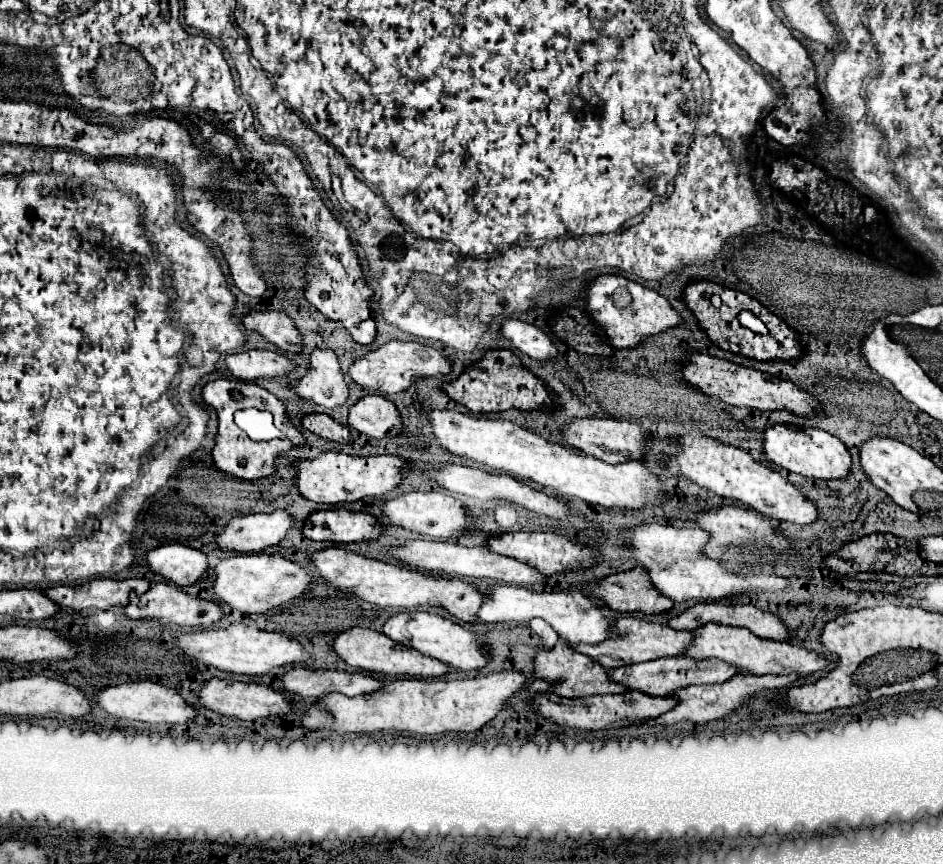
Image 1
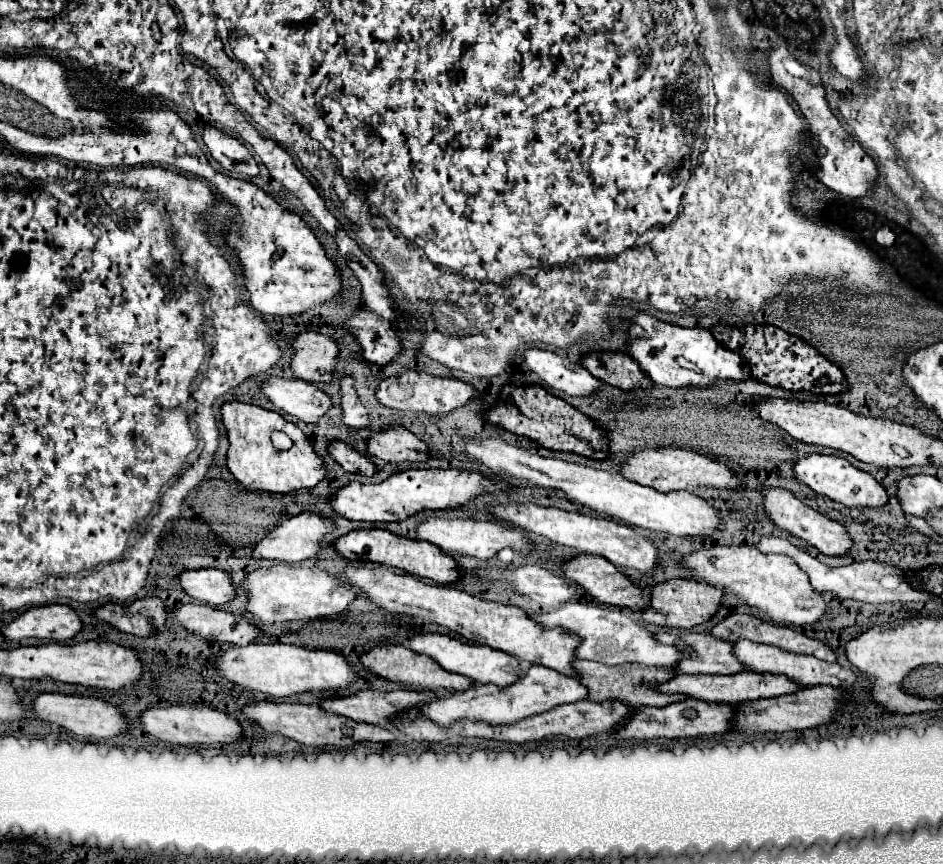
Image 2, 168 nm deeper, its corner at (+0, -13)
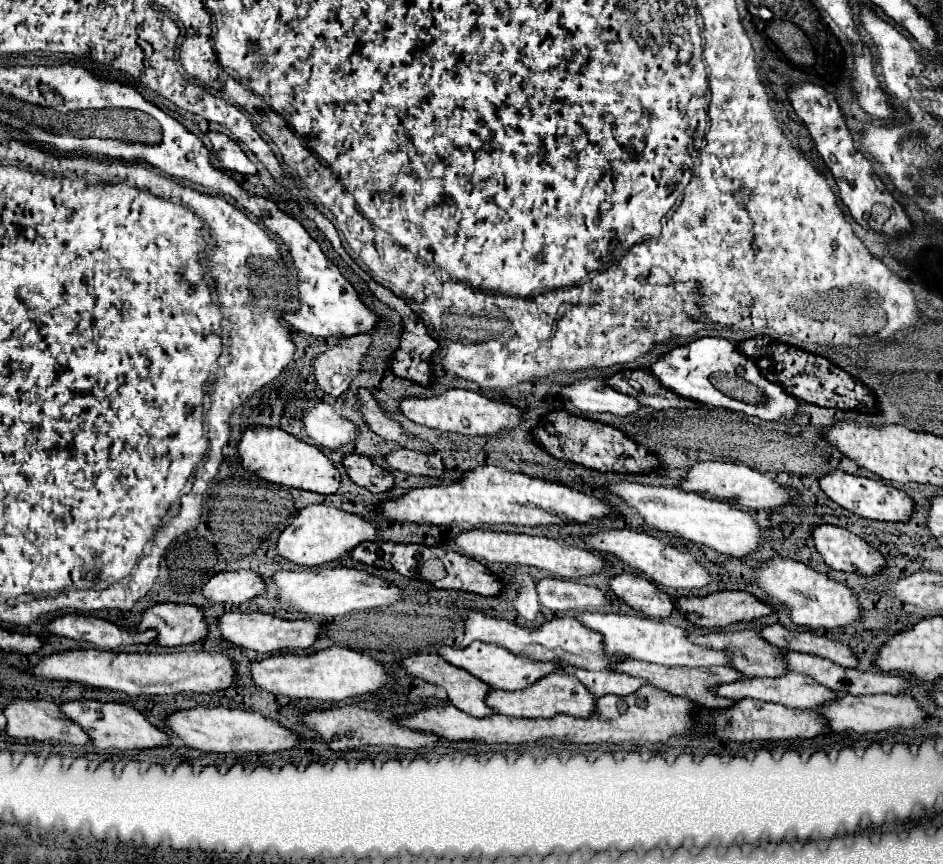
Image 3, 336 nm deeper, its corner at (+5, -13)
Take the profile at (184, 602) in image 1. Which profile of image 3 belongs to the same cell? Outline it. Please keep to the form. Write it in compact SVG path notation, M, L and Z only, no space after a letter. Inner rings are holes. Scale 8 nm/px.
M226 612L220 618L222 636L248 650L256 650L260 654L274 654L282 650L308 650L320 638L320 622L314 618L300 618L300 620L286 620L272 614L242 614L242 612Z

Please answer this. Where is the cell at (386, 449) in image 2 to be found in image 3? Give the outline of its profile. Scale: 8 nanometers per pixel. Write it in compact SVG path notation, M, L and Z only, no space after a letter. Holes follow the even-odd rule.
M398 448L390 456L386 456L386 462L390 468L396 468L406 474L416 474L416 476L440 478L444 472L440 454L424 454L424 452L414 452L406 448Z

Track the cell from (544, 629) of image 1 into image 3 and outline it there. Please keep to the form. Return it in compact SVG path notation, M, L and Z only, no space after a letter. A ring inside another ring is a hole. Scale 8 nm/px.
M560 672L560 674L550 674L548 678L542 678L540 682L520 692L492 690L492 694L488 694L488 706L492 706L496 714L516 716L516 718L554 718L558 714L588 718L596 710L596 698L582 686L580 680Z

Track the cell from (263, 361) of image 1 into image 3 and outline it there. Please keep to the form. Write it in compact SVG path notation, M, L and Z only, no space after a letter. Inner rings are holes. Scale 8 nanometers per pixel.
M320 402L308 410L302 422L308 436L314 438L318 446L324 446L332 452L352 444L358 438L356 424L344 416L338 416L326 402Z

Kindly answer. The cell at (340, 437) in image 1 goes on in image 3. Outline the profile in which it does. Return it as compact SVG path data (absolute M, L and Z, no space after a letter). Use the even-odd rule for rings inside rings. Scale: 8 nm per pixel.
M348 454L342 460L348 476L358 484L370 490L372 494L378 492L388 492L394 488L394 474L388 472L386 468L374 464L370 458L360 456L360 454Z

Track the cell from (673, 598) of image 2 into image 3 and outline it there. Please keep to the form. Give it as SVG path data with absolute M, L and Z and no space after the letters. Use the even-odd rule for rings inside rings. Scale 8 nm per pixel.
M728 590L714 592L714 594L708 594L704 598L680 598L678 608L686 614L686 618L692 624L708 626L708 628L712 628L712 626L714 628L724 628L724 626L730 626L734 622L752 622L756 618L772 614L772 606L758 600L756 596L752 596L748 592L728 592Z

